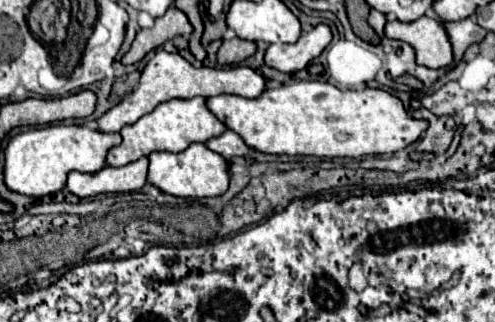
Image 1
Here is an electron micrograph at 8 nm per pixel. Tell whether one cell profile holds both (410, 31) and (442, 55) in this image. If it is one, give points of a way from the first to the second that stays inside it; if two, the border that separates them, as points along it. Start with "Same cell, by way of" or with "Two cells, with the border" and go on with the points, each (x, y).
Same cell, by way of (426, 43)

